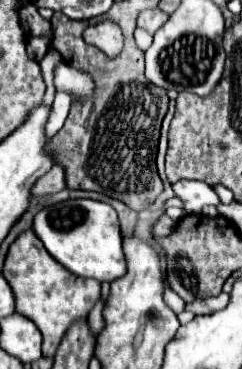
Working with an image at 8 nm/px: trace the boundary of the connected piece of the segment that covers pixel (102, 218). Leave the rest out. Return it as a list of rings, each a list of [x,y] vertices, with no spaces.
[[[66,200],[42,208],[34,216],[34,232],[44,242],[44,248],[50,252],[50,256],[76,276],[112,282],[126,274],[118,216],[116,210],[106,202]]]

